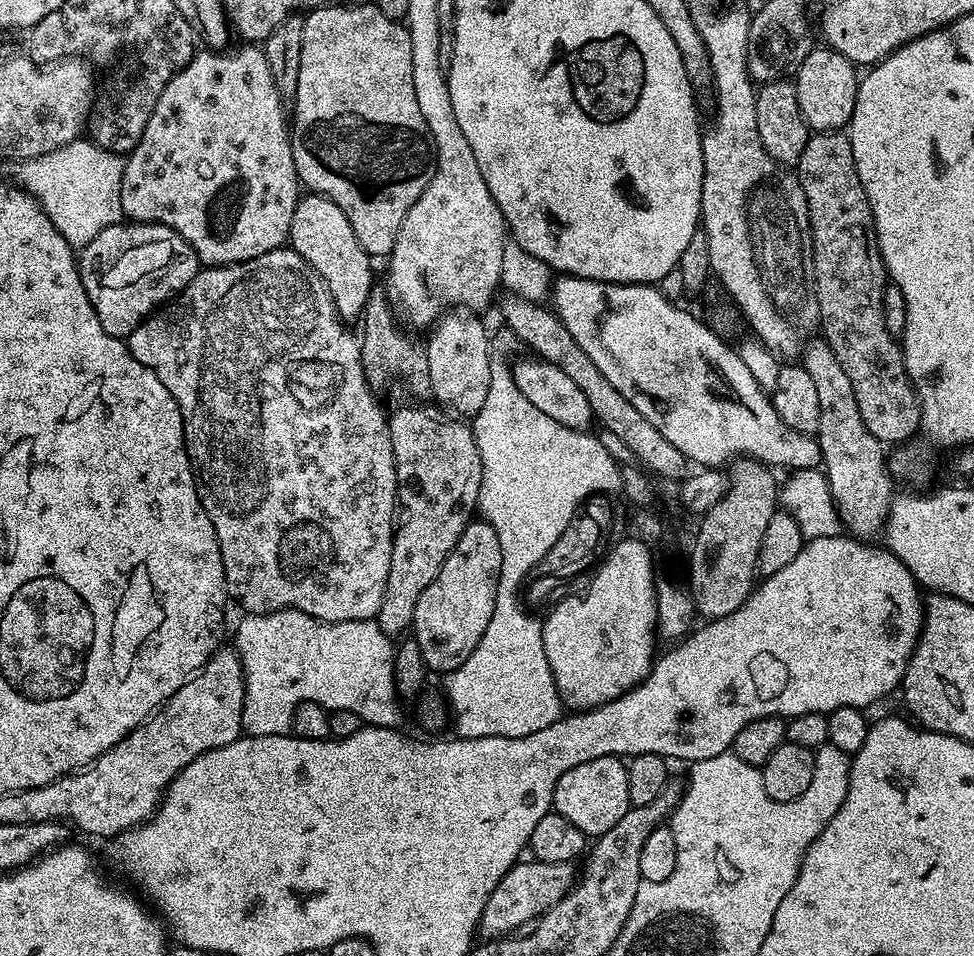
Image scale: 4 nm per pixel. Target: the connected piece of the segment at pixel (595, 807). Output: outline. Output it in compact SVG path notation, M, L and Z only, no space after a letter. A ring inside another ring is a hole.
M603 756L582 762L582 766L574 766L574 770L566 770L566 774L562 774L554 786L552 806L554 811L562 814L562 818L574 822L585 837L595 838L606 834L606 830L616 825L630 807L627 763L618 756Z

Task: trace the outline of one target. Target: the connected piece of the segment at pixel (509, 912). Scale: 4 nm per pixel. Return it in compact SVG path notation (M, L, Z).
M531 858L525 859L523 862L517 862L494 886L494 890L490 894L490 898L480 915L479 935L484 938L502 938L515 930L523 929L520 928L523 924L529 923L528 925L531 925L533 921L543 916L549 908L558 903L572 889L577 879L578 868L575 863L542 862L541 860Z

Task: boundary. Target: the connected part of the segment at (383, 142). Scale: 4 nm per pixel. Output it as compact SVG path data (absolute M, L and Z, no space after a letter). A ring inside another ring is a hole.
M375 3L368 4L352 4L349 8L339 8L333 6L331 8L314 8L304 16L304 29L302 30L302 66L298 66L298 90L294 97L294 103L290 108L290 135L292 137L292 153L294 154L294 166L296 174L300 178L300 183L309 193L317 196L325 196L330 198L338 206L338 210L342 210L342 214L346 214L346 222L350 222L350 226L354 229L354 238L358 238L358 242L362 242L362 246L368 251L369 256L373 258L387 258L394 250L394 242L398 238L398 230L402 226L402 218L406 218L406 214L410 210L410 206L414 206L414 202L418 202L418 198L422 194L422 190L426 190L426 186L430 182L430 178L436 173L436 147L432 141L430 134L430 126L426 126L426 118L422 118L422 110L418 110L418 98L414 98L414 74L410 66L410 34L407 27L399 20L391 20L386 18L386 14L382 14L382 10L376 8Z

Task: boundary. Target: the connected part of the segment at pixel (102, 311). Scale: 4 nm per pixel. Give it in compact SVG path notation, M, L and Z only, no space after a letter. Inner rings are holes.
M121 222L102 230L79 253L82 286L111 336L127 338L147 316L173 299L200 273L196 251L170 226Z

